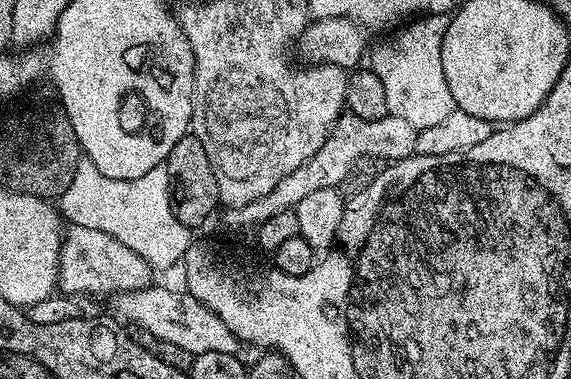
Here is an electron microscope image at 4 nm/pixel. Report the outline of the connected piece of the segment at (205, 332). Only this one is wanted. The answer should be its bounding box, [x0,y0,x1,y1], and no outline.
[111,287,239,356]

